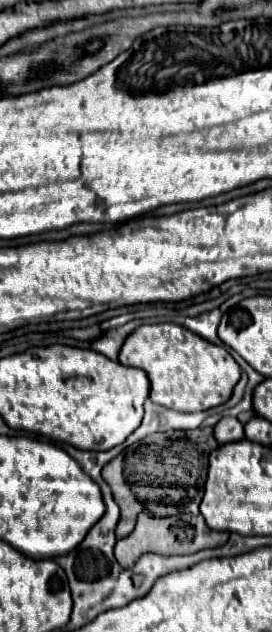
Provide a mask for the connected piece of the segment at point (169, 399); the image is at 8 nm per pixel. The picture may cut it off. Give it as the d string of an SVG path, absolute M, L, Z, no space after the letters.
M146 324L136 328L120 350L120 364L142 368L150 378L150 400L178 412L200 412L220 406L240 380L240 366L226 352L178 324Z

